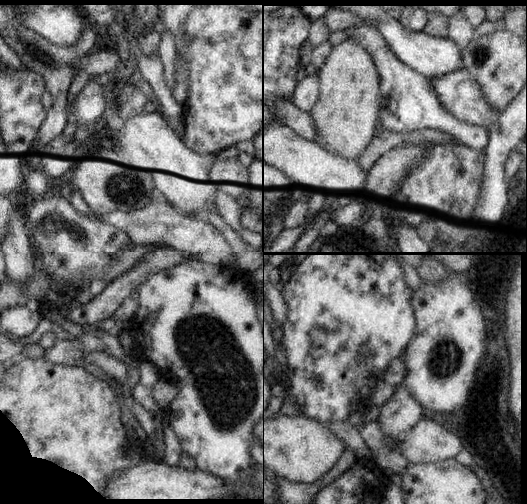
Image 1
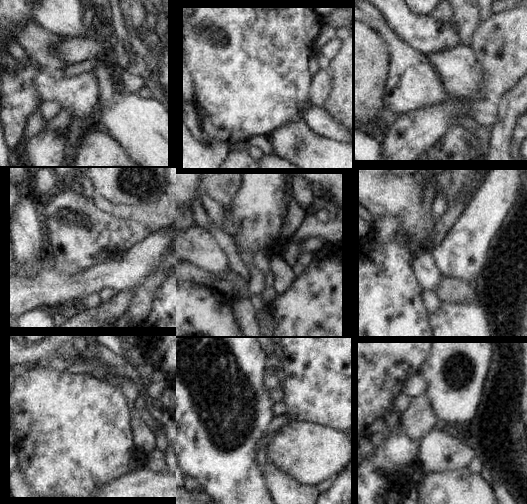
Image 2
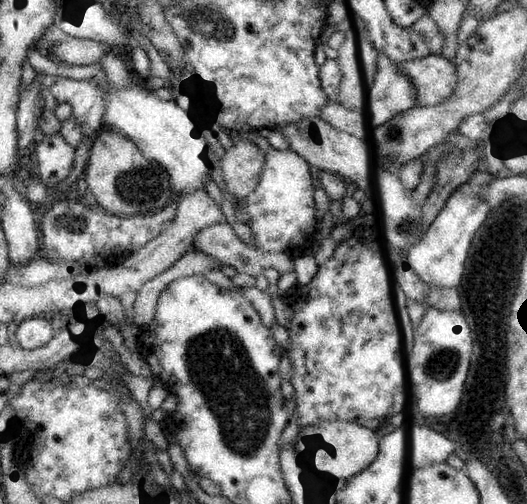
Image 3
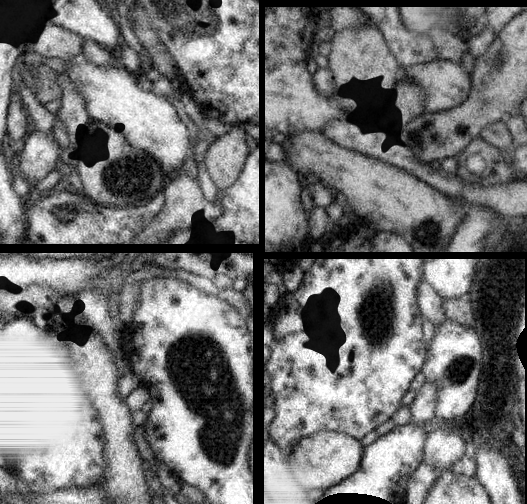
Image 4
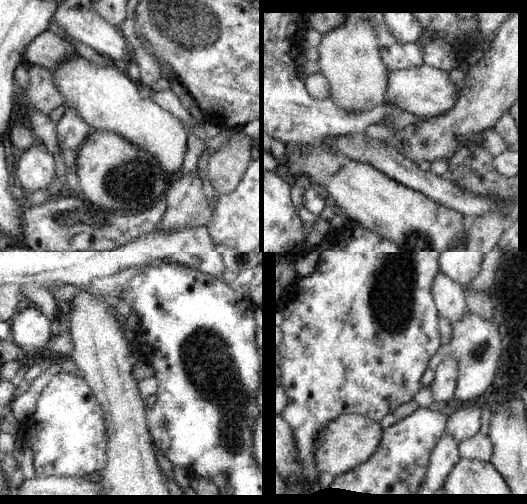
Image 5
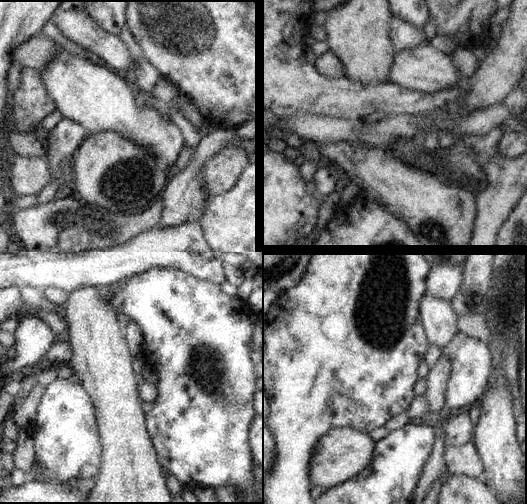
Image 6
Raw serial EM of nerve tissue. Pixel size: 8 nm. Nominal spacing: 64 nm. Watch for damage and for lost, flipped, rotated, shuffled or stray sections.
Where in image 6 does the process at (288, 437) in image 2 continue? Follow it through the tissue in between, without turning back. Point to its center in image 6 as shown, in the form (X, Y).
(342, 455)

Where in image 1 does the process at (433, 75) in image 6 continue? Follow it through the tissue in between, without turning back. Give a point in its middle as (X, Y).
(462, 96)

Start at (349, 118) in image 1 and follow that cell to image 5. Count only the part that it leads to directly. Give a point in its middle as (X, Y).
(351, 57)

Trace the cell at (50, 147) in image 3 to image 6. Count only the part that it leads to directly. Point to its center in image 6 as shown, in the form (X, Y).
(30, 174)

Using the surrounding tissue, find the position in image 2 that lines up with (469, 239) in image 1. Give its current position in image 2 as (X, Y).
(475, 252)

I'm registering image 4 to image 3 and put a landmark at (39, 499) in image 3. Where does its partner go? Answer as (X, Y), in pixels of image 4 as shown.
(25, 500)

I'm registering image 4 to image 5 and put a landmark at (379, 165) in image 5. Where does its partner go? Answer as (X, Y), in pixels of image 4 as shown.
(389, 159)

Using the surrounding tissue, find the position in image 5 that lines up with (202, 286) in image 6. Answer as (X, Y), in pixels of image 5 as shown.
(202, 279)

